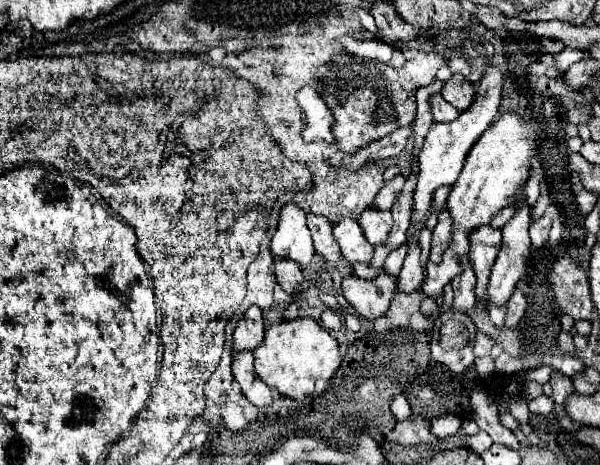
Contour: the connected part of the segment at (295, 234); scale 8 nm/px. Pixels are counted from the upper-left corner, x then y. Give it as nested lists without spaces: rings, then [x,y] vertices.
[[[285,205],[281,209],[279,227],[271,241],[271,253],[275,259],[291,259],[301,269],[313,259],[313,239],[305,223],[305,213],[297,205]]]

